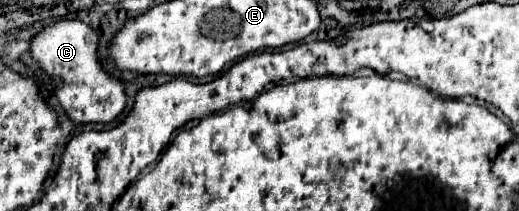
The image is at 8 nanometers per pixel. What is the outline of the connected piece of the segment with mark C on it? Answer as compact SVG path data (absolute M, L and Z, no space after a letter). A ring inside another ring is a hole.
M60 20L32 38L30 54L40 62L46 74L62 82L56 98L74 122L110 122L126 108L126 86L120 78L110 76L98 58L100 38L88 24L80 20Z

